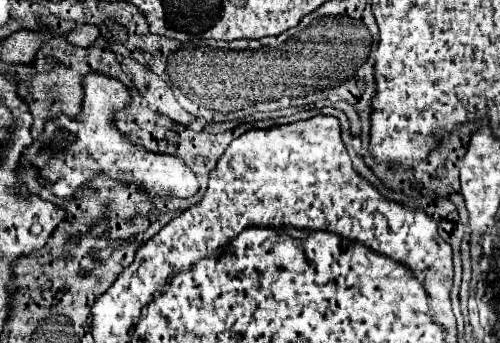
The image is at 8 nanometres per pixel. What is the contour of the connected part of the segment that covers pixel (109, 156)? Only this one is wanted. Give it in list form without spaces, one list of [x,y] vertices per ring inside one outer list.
[[[90,73],[84,79],[84,101],[82,101],[82,121],[72,121],[60,117],[56,121],[46,123],[46,129],[40,137],[44,145],[42,151],[32,153],[26,151],[22,163],[30,161],[34,169],[38,169],[40,177],[52,181],[52,193],[58,197],[74,197],[76,189],[90,181],[96,173],[106,173],[112,179],[120,179],[124,183],[140,183],[146,187],[150,195],[172,195],[172,197],[192,197],[198,191],[198,181],[194,173],[182,163],[182,159],[174,155],[160,155],[140,147],[134,147],[114,125],[112,115],[118,109],[130,105],[128,89],[110,79],[108,75]]]

